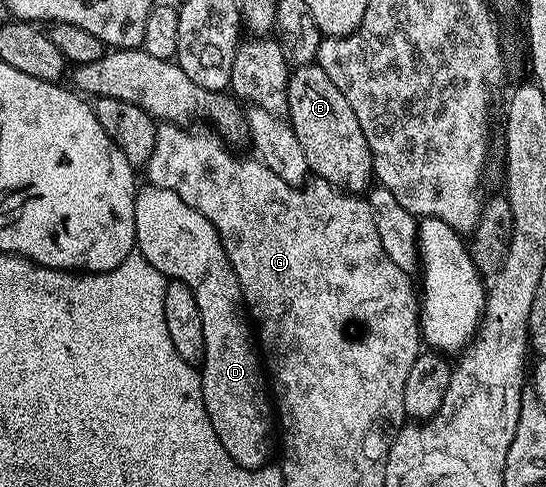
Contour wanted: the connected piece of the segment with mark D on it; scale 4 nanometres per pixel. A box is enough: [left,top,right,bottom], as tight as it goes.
[134,183,274,469]

